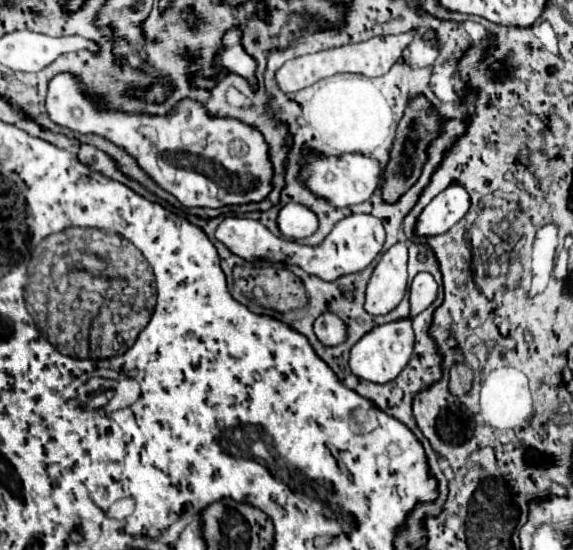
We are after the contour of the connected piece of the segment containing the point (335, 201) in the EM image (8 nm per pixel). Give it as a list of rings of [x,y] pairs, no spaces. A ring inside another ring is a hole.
[[[306,153],[304,157],[304,169],[302,179],[308,185],[308,189],[324,197],[334,207],[352,207],[358,203],[364,203],[378,187],[380,183],[380,165],[374,159],[368,159],[364,155],[342,155],[342,157],[320,157],[318,153]]]

